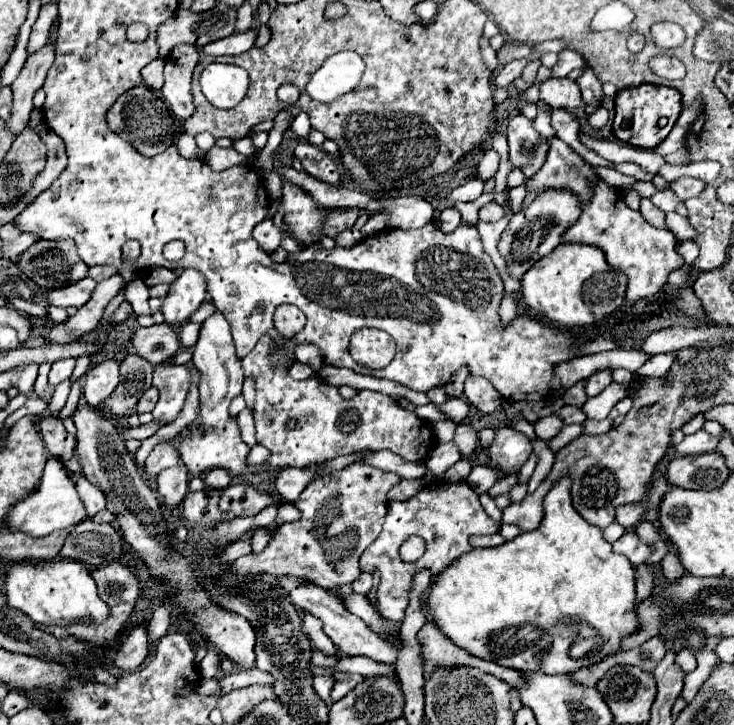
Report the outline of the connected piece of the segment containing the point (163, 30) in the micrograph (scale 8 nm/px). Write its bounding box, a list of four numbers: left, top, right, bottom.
[157,4,237,58]

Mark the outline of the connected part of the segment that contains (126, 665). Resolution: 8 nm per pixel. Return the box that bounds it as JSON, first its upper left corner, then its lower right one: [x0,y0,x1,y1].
[115,622,149,672]

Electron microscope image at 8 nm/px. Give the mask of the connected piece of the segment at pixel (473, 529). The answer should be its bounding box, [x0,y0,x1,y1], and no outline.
[359,482,501,620]

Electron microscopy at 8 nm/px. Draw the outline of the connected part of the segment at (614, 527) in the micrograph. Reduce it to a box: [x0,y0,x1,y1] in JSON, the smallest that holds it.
[603,522,625,542]

